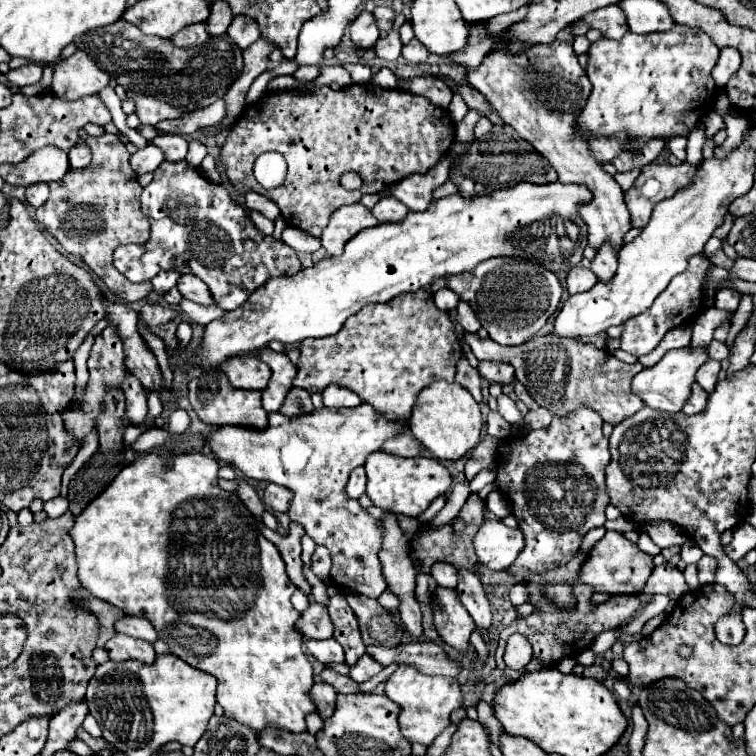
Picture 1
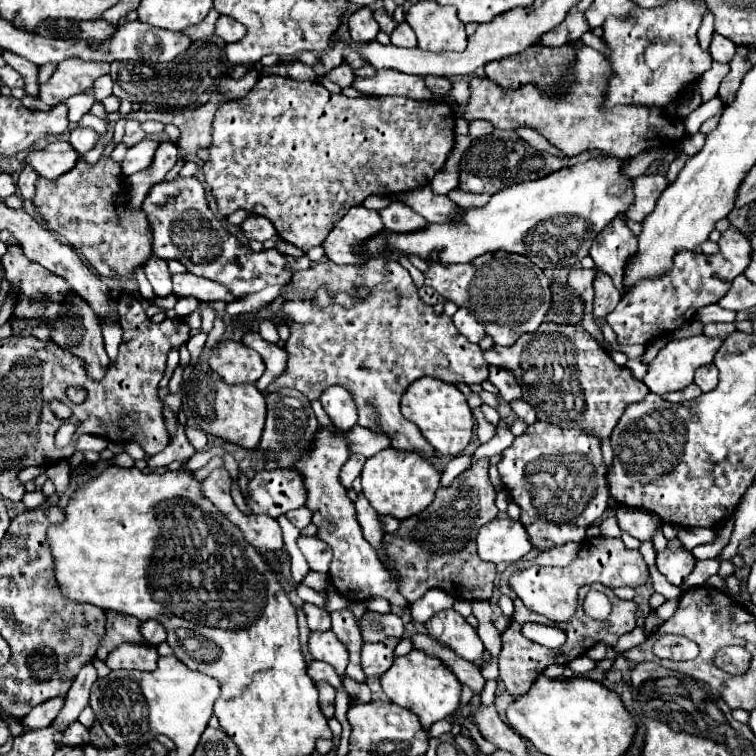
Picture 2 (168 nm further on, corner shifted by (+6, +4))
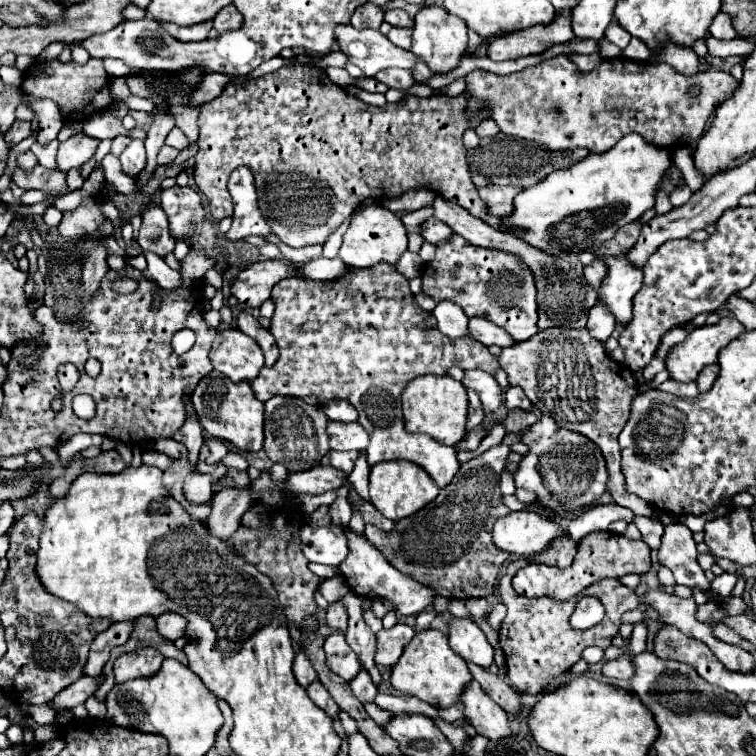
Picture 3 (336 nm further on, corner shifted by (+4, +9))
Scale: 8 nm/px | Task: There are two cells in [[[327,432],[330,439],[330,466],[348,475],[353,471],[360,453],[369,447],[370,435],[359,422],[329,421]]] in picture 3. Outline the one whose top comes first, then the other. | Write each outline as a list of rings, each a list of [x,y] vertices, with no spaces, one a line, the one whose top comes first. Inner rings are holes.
[[[329,421],[327,426],[330,451],[359,451],[363,453],[370,444],[370,435],[359,422]]]
[[[330,451],[328,453],[330,459],[330,466],[340,470],[340,472],[348,475],[353,471],[355,467],[355,462],[360,456],[359,451]]]

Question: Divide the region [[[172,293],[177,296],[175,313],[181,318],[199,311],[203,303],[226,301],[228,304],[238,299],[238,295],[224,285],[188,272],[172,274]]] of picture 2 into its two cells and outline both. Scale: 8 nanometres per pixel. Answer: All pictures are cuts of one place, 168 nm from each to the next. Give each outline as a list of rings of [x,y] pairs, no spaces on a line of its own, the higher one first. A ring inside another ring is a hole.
[[[188,272],[172,274],[172,293],[195,297],[202,304],[214,301],[226,301],[228,304],[238,299],[238,295],[224,285]]]
[[[177,296],[177,303],[174,307],[175,313],[181,318],[189,317],[193,312],[203,307],[201,301],[192,296]]]

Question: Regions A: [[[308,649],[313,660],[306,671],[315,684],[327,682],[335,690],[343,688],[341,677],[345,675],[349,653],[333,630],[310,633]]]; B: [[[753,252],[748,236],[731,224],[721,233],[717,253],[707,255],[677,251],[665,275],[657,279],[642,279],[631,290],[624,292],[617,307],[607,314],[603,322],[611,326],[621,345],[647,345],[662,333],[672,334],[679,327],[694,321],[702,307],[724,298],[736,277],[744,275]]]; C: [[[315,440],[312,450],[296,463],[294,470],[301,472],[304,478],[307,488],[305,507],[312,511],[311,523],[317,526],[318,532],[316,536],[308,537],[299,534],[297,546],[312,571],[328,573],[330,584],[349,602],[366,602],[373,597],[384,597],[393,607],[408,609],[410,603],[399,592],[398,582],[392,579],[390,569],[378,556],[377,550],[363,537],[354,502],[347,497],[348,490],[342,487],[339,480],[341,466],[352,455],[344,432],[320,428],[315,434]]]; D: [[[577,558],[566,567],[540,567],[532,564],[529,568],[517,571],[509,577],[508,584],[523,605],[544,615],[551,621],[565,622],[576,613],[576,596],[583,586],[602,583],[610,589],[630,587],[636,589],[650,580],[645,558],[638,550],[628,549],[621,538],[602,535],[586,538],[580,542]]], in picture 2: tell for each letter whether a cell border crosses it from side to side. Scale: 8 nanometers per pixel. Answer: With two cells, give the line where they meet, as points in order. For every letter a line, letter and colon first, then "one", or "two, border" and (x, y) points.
A: two, border (313, 660), (323, 660), (340, 677)
B: one
C: two, border (316, 536), (324, 541), (332, 551), (328, 572)
D: one

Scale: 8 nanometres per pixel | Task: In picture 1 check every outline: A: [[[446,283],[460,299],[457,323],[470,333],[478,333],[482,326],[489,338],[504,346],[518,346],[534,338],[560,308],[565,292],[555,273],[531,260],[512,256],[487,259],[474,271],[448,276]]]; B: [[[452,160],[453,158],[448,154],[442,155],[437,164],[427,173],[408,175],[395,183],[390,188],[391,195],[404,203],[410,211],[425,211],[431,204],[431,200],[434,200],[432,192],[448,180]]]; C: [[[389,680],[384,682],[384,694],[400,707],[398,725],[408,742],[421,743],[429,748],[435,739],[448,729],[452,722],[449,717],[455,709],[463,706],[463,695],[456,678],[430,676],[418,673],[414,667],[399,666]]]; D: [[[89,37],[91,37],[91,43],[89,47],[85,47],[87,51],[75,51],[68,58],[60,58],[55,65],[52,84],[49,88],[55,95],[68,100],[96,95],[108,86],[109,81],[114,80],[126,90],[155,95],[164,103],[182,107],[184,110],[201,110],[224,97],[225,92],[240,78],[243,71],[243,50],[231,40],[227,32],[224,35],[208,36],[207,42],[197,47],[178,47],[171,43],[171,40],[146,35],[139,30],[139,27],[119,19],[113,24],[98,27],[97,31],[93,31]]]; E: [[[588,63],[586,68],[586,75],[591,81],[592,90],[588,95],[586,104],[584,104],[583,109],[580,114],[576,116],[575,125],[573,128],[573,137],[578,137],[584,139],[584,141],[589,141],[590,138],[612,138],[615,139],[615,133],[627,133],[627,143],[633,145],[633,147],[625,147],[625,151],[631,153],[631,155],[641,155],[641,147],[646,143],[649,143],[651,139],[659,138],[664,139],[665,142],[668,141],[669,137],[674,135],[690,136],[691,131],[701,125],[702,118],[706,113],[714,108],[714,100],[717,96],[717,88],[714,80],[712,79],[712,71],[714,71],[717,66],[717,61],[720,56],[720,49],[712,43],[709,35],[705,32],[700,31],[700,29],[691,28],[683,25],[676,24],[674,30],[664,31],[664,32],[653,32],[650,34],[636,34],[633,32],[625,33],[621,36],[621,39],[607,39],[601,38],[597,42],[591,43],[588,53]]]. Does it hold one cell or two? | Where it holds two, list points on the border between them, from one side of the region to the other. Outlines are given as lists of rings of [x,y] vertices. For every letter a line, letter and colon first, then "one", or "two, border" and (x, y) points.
A: two, border (460, 300), (464, 300), (470, 306), (482, 325)
B: one
C: one
D: two, border (83, 52), (98, 66), (110, 80)
E: one

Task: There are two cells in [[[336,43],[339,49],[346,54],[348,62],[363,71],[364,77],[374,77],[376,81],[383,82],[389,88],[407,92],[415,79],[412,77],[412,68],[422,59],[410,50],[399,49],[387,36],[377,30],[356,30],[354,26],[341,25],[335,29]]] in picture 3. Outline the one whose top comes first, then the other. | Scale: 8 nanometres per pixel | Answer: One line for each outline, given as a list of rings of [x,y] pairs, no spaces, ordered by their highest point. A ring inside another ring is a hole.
[[[341,25],[335,29],[336,43],[346,54],[348,62],[363,71],[364,77],[375,77],[385,69],[409,69],[422,59],[410,50],[399,49],[387,36],[377,30],[356,30],[354,26]]]
[[[396,67],[379,71],[374,78],[378,82],[383,82],[389,88],[405,92],[415,84],[415,79],[412,77],[412,70],[396,69]]]

